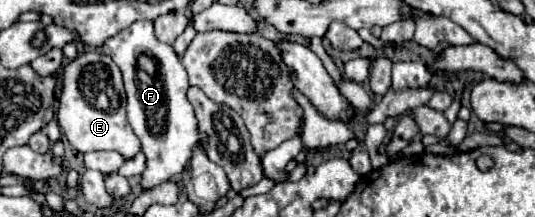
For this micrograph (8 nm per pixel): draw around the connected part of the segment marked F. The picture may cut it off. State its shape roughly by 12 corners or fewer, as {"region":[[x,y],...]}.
{"region":[[147,21],[103,43],[141,141],[143,191],[207,145],[187,71]]}

